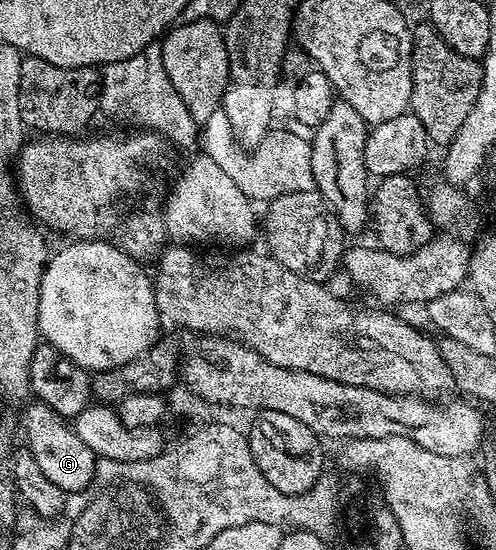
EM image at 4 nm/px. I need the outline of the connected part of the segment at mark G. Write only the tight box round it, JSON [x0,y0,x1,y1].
[23,401,96,495]

